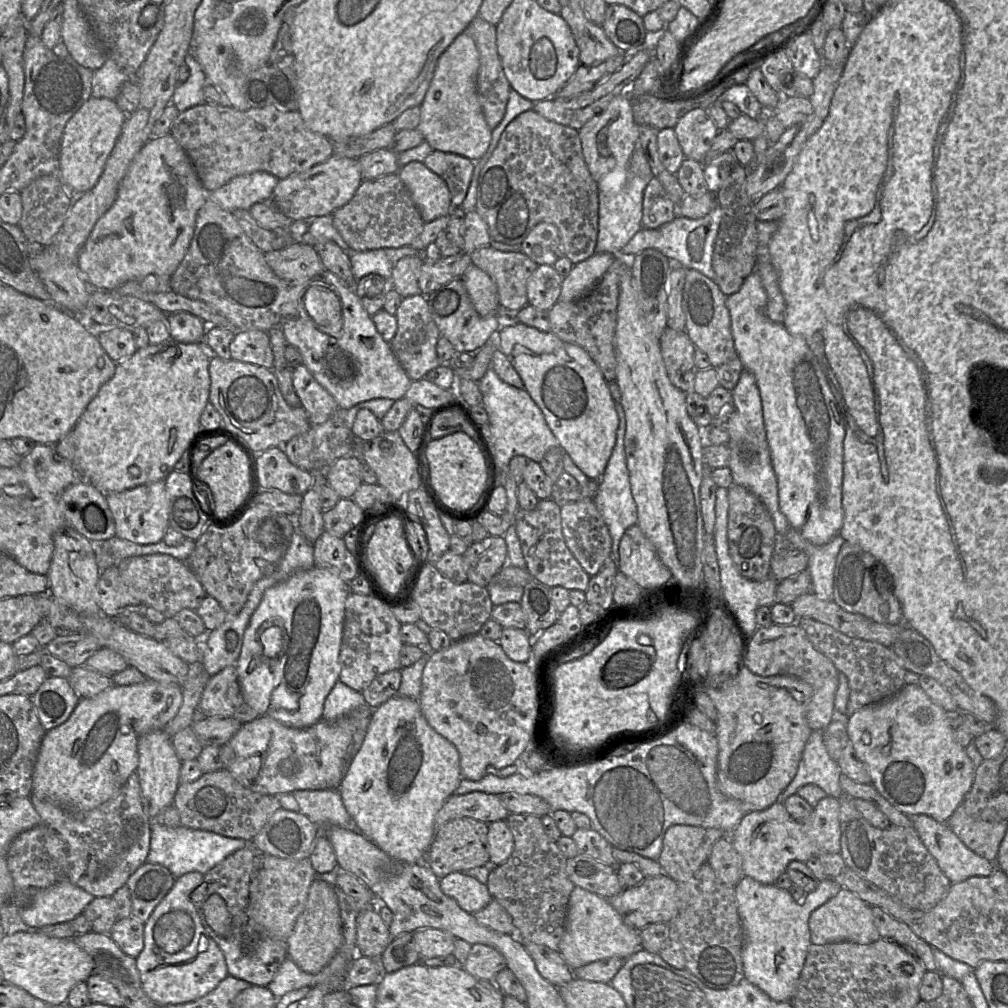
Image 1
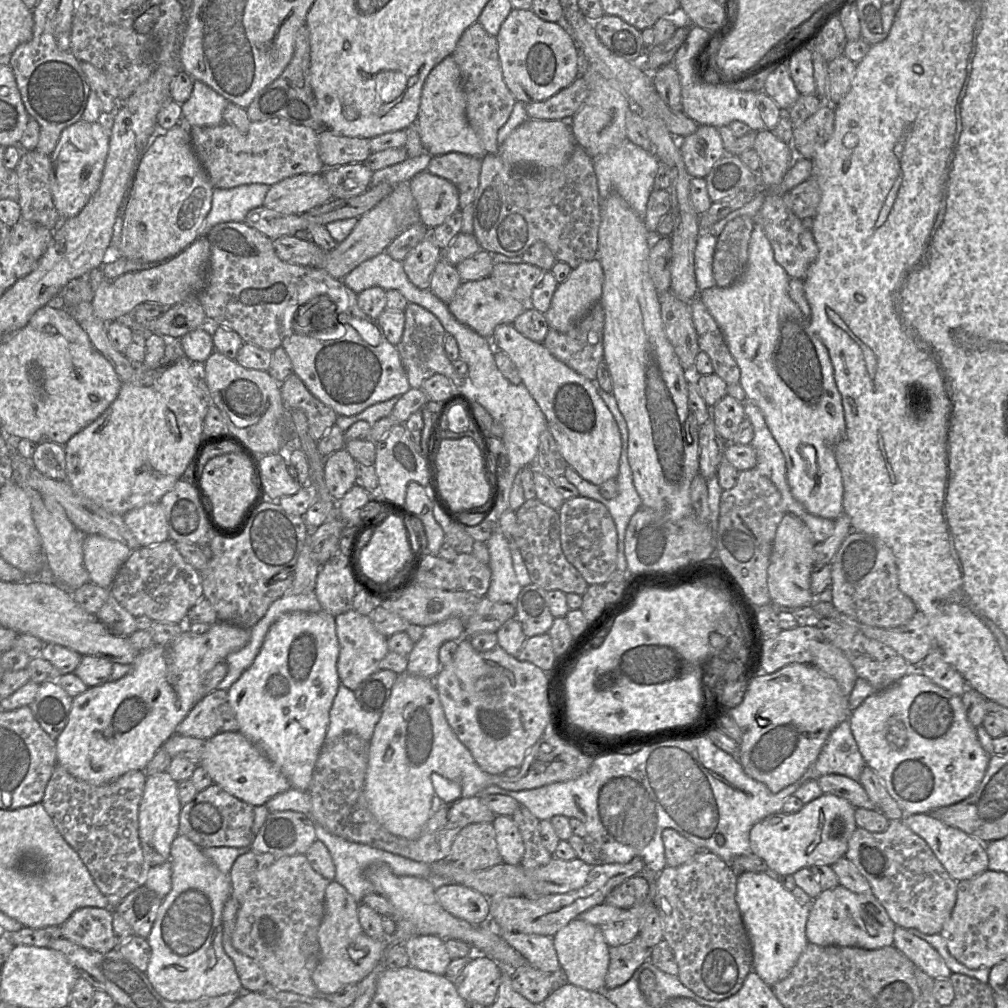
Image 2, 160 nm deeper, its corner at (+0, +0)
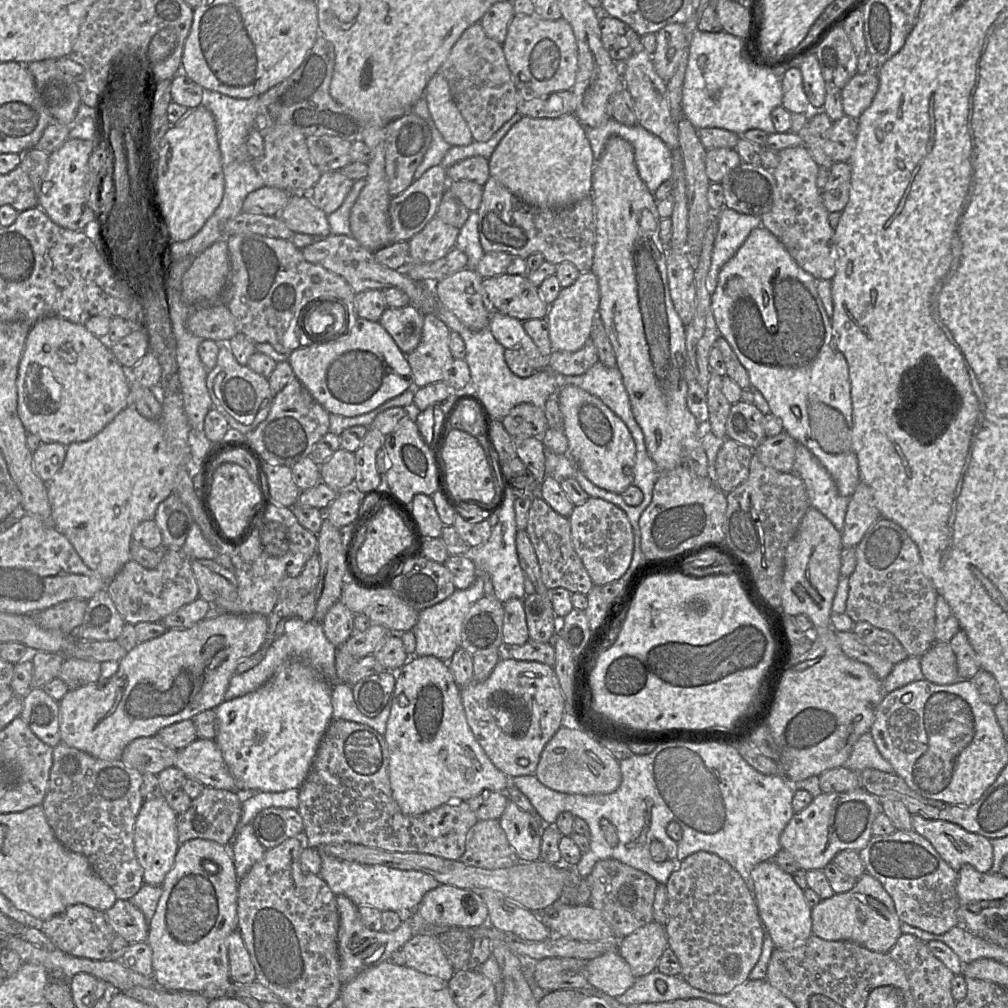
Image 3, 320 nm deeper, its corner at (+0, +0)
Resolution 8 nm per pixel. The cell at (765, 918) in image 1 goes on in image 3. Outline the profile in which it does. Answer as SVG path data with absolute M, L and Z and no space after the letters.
M767 860L751 871L751 879L754 883L755 902L763 924L763 933L765 927L776 949L792 949L804 942L812 934L812 909L805 901L804 890L797 885L793 876L783 871L775 861Z

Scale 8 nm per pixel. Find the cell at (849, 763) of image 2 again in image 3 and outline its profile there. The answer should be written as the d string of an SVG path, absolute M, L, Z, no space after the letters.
M867 732L859 737L844 767L858 772L866 768L895 773L892 765L879 752L872 735Z

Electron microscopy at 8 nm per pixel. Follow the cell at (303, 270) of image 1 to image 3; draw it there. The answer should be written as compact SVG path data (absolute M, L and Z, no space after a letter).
M439 164L428 169L405 191L391 198L389 204L389 221L393 243L410 240L436 216L448 182L446 168Z

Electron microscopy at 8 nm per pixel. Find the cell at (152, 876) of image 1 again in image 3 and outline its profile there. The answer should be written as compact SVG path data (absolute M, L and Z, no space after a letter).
M117 899L114 905L105 912L105 915L114 933L122 936L128 944L147 941L149 922L129 900Z

